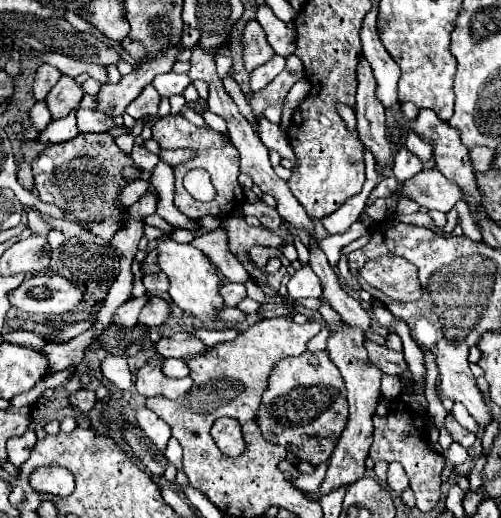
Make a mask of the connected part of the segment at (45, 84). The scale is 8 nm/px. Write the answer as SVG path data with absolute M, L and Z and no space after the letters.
M40 65L36 75L34 75L34 101L44 101L44 97L48 95L48 91L58 83L58 79L62 77L62 73L56 67L50 65Z

